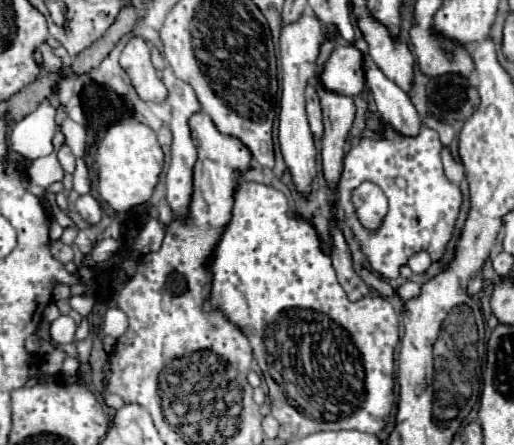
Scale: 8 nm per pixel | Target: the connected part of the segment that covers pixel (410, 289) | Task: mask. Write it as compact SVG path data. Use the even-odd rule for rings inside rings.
M406 281L404 285L400 285L398 295L400 295L404 301L414 299L416 295L420 295L420 285L418 285L418 283L414 283L414 281Z

